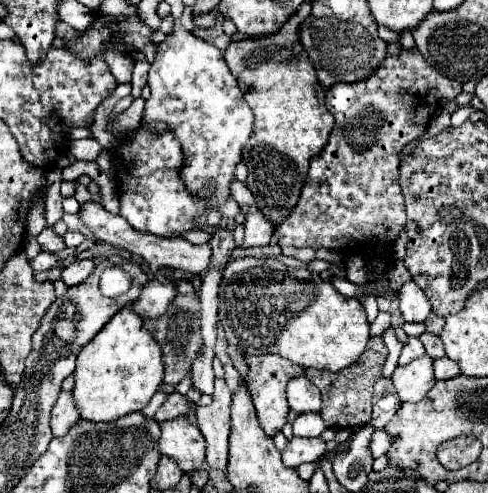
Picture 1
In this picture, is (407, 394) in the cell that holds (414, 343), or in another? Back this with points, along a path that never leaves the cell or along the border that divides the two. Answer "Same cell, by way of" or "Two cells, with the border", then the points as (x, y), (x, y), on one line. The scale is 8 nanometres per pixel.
Two cells, with the border (398, 365), (406, 366), (407, 364), (410, 364), (413, 360), (422, 358), (424, 355), (426, 355)

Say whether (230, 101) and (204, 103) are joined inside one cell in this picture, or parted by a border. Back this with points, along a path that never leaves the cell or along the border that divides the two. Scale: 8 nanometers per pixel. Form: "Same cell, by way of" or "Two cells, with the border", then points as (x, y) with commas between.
Same cell, by way of (217, 102)

